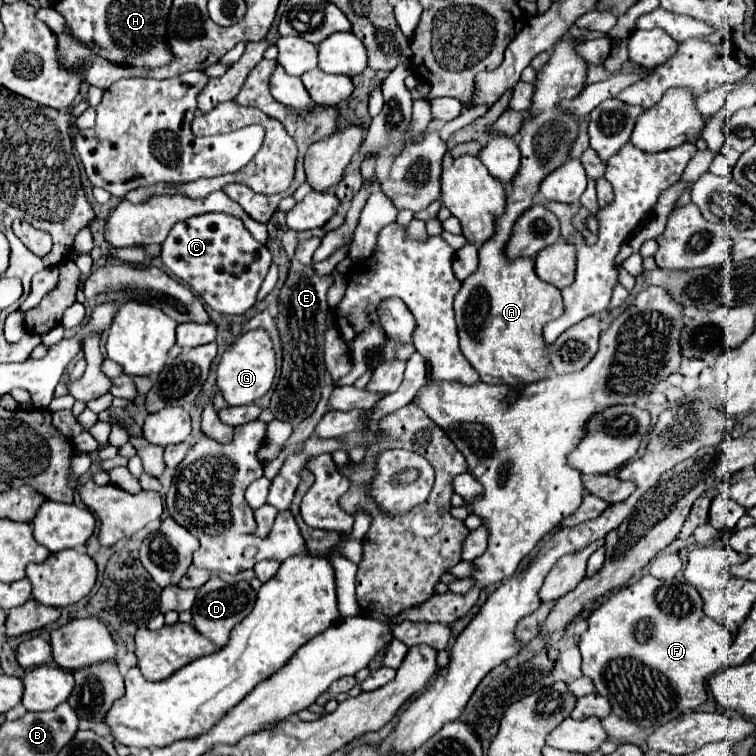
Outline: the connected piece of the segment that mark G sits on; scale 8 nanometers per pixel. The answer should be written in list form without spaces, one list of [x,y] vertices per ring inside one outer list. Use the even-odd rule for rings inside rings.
[[[257,328],[257,330],[249,330],[243,336],[239,336],[225,350],[217,366],[217,386],[229,406],[253,404],[255,400],[267,394],[267,390],[273,384],[275,372],[277,372],[277,364],[275,364],[275,350],[273,350],[271,336],[267,330]]]

